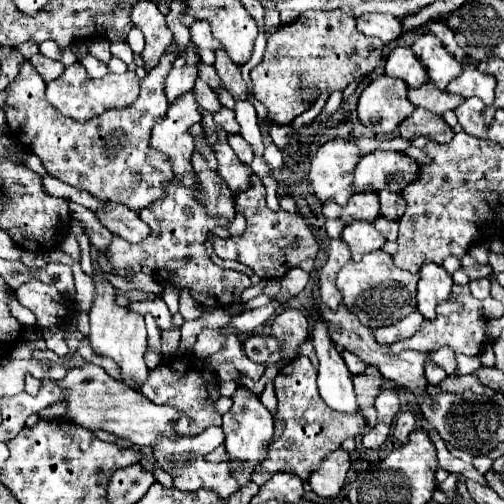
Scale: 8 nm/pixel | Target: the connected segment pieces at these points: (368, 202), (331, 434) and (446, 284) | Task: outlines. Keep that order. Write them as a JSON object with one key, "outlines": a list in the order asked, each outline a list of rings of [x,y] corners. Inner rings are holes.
{"outlines":[[[[376,192],[354,194],[348,200],[348,204],[342,208],[342,214],[340,214],[340,218],[346,224],[350,224],[352,220],[362,220],[362,218],[372,222],[378,216],[380,216],[380,204],[378,204],[378,194]]],[[[298,356],[284,364],[274,380],[276,398],[278,398],[278,414],[282,416],[286,430],[284,434],[268,448],[268,456],[254,468],[252,482],[262,486],[276,472],[292,472],[302,480],[308,480],[310,474],[320,466],[330,452],[338,450],[346,438],[360,436],[366,428],[366,418],[360,412],[342,414],[326,406],[316,388],[318,370],[306,356]]],[[[424,262],[418,280],[418,310],[424,318],[436,318],[436,304],[452,294],[452,276],[440,264]]]]}

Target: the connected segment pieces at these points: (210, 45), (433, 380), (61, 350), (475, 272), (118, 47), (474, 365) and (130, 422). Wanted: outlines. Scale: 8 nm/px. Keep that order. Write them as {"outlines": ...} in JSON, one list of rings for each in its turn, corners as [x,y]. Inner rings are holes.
{"outlines":[[[[196,20],[194,26],[190,28],[190,36],[198,46],[200,58],[204,64],[214,64],[214,52],[224,50],[224,46],[212,36],[210,24],[206,20]]],[[[426,362],[424,370],[426,370],[426,378],[428,378],[428,382],[430,382],[432,386],[440,384],[440,382],[446,378],[446,372],[444,372],[440,366],[436,366],[434,362]]],[[[63,328],[44,329],[42,331],[47,350],[53,351],[59,357],[64,357],[69,352],[69,348],[64,339],[64,332]]],[[[466,252],[462,256],[462,268],[466,270],[466,274],[470,276],[470,280],[478,280],[478,278],[488,278],[490,272],[492,272],[492,266],[490,264],[480,264],[476,262],[470,252]]],[[[112,42],[110,52],[112,52],[114,58],[120,58],[126,64],[130,64],[134,60],[134,54],[132,54],[132,50],[130,50],[130,46],[126,42]]],[[[457,355],[457,370],[455,372],[458,375],[472,374],[480,365],[478,356]]],[[[84,364],[68,372],[64,380],[58,382],[64,390],[64,404],[68,408],[66,418],[80,424],[86,430],[106,430],[116,436],[124,436],[138,446],[154,448],[158,438],[180,438],[174,430],[174,422],[180,418],[178,410],[172,406],[158,406],[144,398],[138,390],[128,388],[120,380],[110,378],[100,366]]]]}

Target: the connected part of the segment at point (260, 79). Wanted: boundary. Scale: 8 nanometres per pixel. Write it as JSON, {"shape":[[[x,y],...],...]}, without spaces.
{"shape":[[[308,10],[308,12],[300,14],[294,22],[290,22],[290,24],[280,24],[280,26],[276,26],[276,28],[272,28],[272,30],[268,32],[268,42],[266,42],[264,60],[262,60],[262,62],[250,72],[252,86],[254,86],[254,88],[252,88],[252,94],[254,94],[254,98],[256,98],[258,102],[262,102],[262,104],[266,106],[266,110],[268,110],[268,120],[270,120],[270,122],[274,122],[274,124],[290,124],[296,116],[300,116],[302,112],[306,112],[306,110],[310,108],[310,104],[314,102],[314,100],[310,100],[310,102],[304,102],[304,100],[302,100],[300,92],[302,92],[304,86],[312,86],[312,88],[316,88],[320,94],[326,92],[326,90],[330,90],[330,92],[334,92],[334,90],[344,90],[352,80],[356,80],[356,78],[364,78],[366,74],[370,74],[370,72],[376,68],[376,64],[378,64],[380,58],[382,58],[382,48],[384,48],[384,42],[382,42],[382,40],[368,38],[368,36],[364,36],[362,32],[356,30],[356,18],[352,18],[352,16],[344,16],[342,12],[330,12],[330,14],[326,14],[326,12],[314,12],[314,10]]]}

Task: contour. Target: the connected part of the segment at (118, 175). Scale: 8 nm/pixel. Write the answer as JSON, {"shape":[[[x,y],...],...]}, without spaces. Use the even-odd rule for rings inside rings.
{"shape":[[[172,40],[168,54],[164,54],[160,64],[142,80],[140,96],[134,104],[118,110],[106,110],[88,122],[76,122],[60,114],[46,100],[46,82],[30,62],[24,62],[14,82],[10,82],[10,94],[2,106],[8,128],[14,134],[20,134],[20,142],[32,148],[50,176],[86,190],[102,202],[120,202],[134,212],[140,212],[150,202],[166,196],[166,188],[174,178],[172,162],[162,152],[150,148],[150,134],[152,126],[162,120],[168,110],[164,80],[178,52],[180,46]]]}

